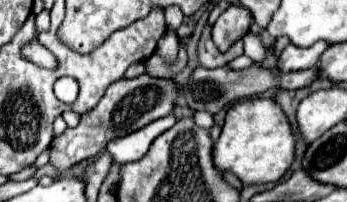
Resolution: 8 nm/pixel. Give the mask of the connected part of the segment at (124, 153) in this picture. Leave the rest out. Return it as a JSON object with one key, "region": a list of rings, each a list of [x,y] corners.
{"region":[[[170,114],[162,120],[154,120],[154,122],[150,122],[150,126],[144,126],[142,130],[136,130],[132,134],[122,136],[122,138],[110,140],[106,150],[112,154],[112,160],[118,164],[140,160],[148,152],[154,138],[160,136],[162,132],[166,132],[168,128],[172,128],[174,124],[176,124],[174,114]]]}

